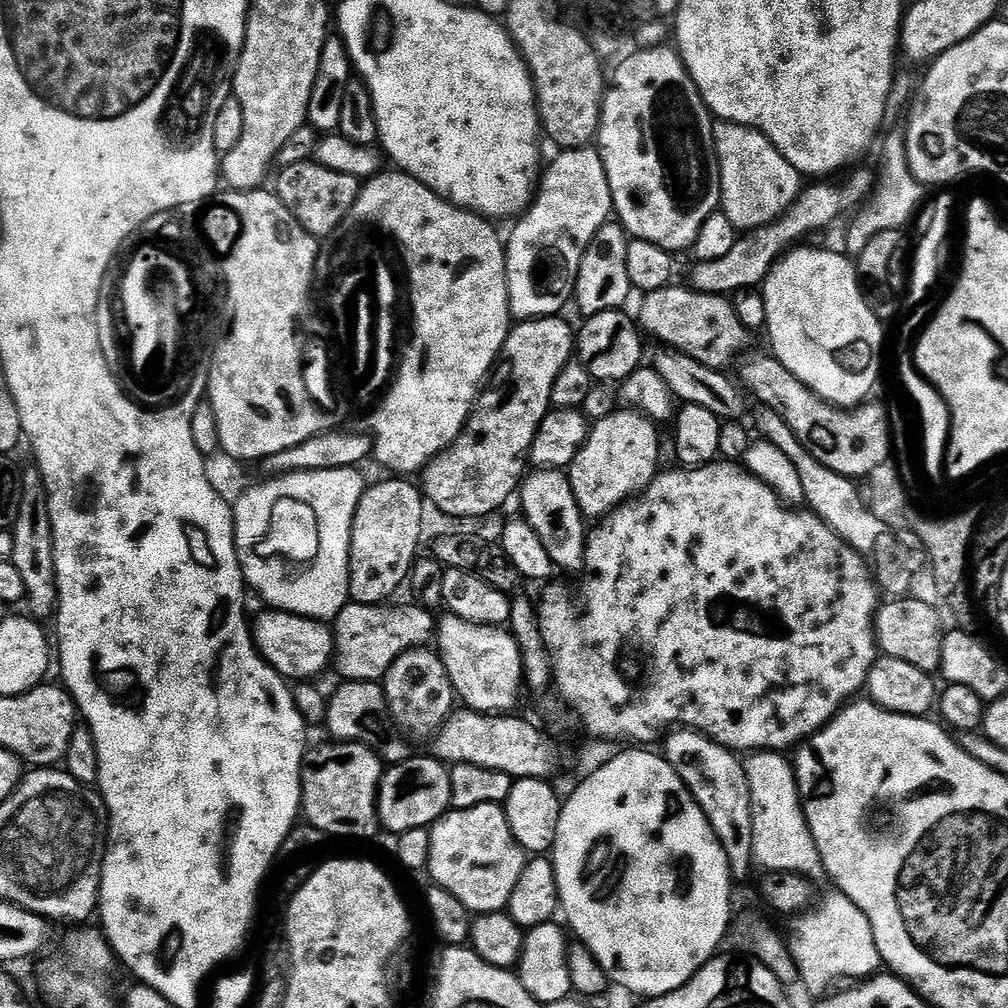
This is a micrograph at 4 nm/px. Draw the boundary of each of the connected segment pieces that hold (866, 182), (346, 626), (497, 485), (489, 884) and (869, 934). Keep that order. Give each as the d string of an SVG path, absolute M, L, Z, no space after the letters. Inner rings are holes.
M856 172L841 188L832 183L836 182L809 183L800 193L799 199L781 218L776 219L772 224L762 225L761 228L741 235L737 239L736 245L730 250L730 254L717 260L701 260L693 263L692 273L689 274L687 283L695 292L723 297L741 292L744 288L756 288L763 285L772 265L793 245L803 241L800 240L803 236L830 227L843 212L851 213L853 210L859 209L873 191L874 176L873 173L871 176L868 172ZM851 208L854 209L851 210Z
M350 602L334 621L334 672L344 682L380 682L400 655L396 653L396 606Z
M543 316L517 323L508 333L503 355L506 360L508 356L508 373L493 388L485 387L481 391L456 441L422 469L422 492L427 503L448 516L488 516L498 511L511 496L513 499L514 493L521 487L526 472L524 460L526 464L538 426L553 407L554 382L569 360L573 359L574 328L560 316Z
M489 802L474 806L470 810L449 810L432 825L430 831L430 858L426 872L427 875L432 875L431 883L462 902L462 906L468 909L469 913L504 912L510 894L514 894L514 886L518 886L518 878L526 863L526 853L510 830L508 815L503 807Z
M832 890L832 893L816 909L814 908L805 911L797 919L801 920L796 924L796 933L792 938L790 937L791 952L799 975L812 986L828 984L831 980L860 982L865 978L877 975L881 971L882 961L878 942L874 942L874 930L866 918L866 914L862 914L862 910L858 910L858 906L854 906L854 902L850 902L850 898L846 898L844 893L839 890Z

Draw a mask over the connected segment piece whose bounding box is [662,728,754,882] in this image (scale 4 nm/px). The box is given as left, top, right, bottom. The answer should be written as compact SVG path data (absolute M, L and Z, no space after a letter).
M678 728L667 736L664 740L666 746L662 748L664 758L682 778L688 792L710 822L712 832L727 856L733 879L738 882L747 881L750 868L754 866L753 816L752 795L743 761L728 748L692 729Z

